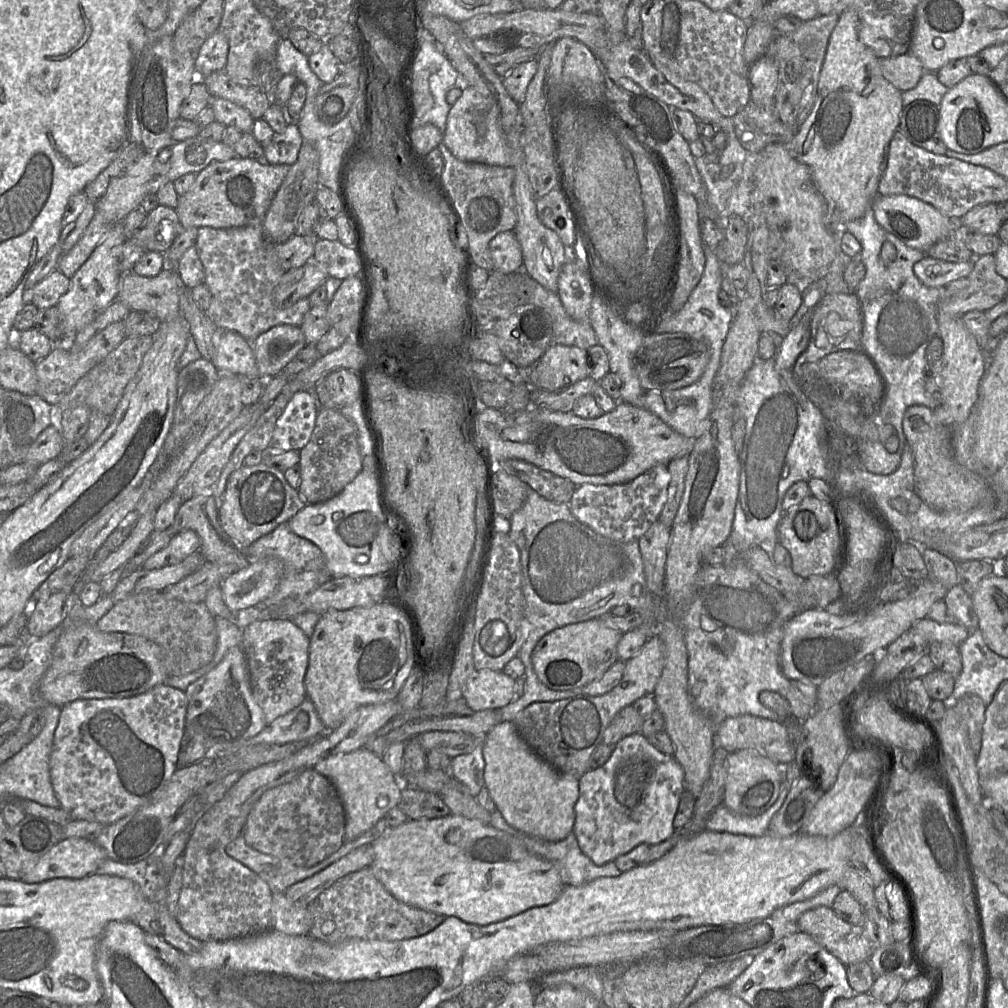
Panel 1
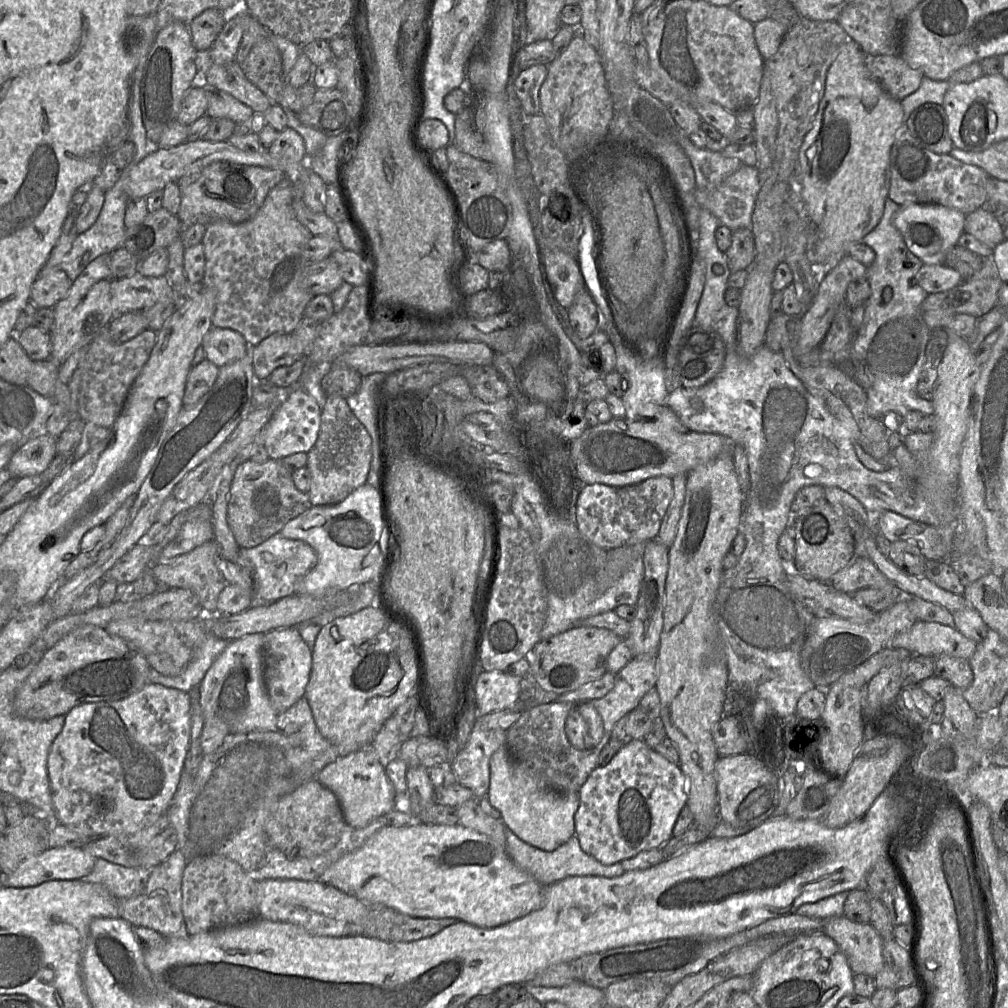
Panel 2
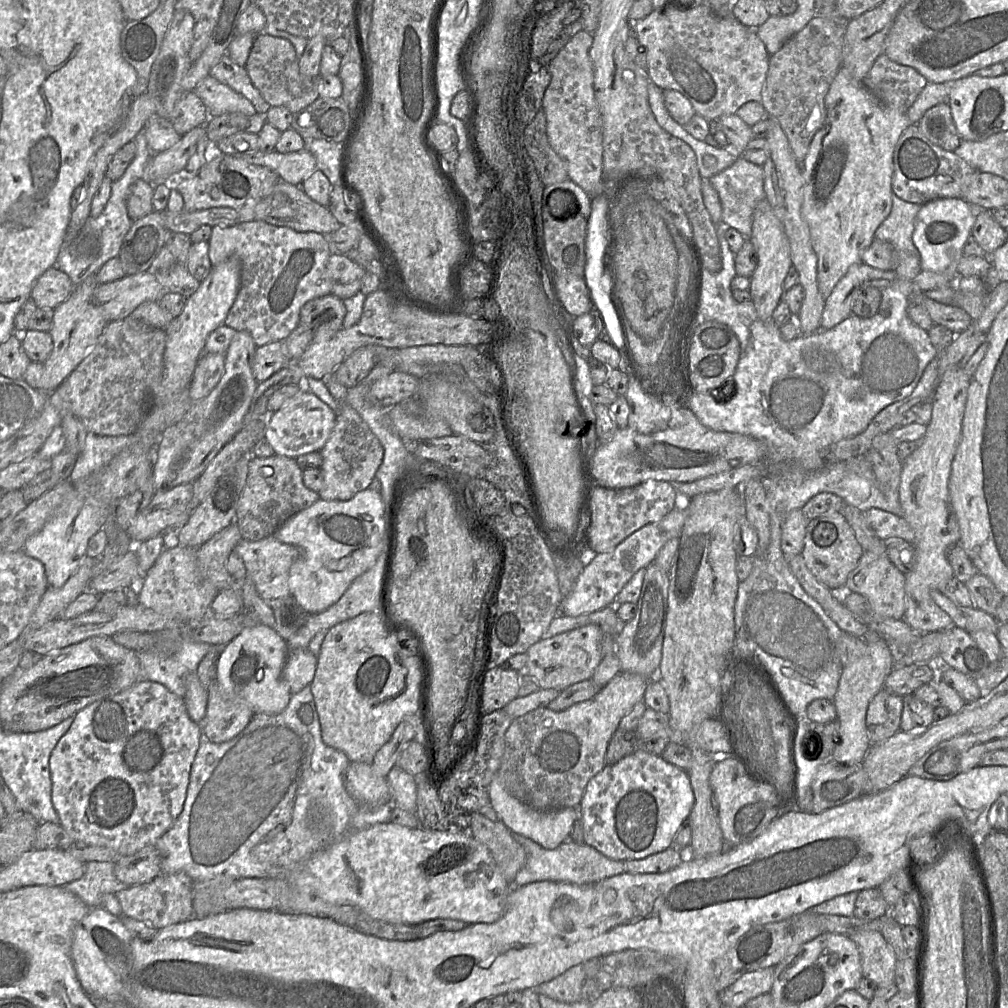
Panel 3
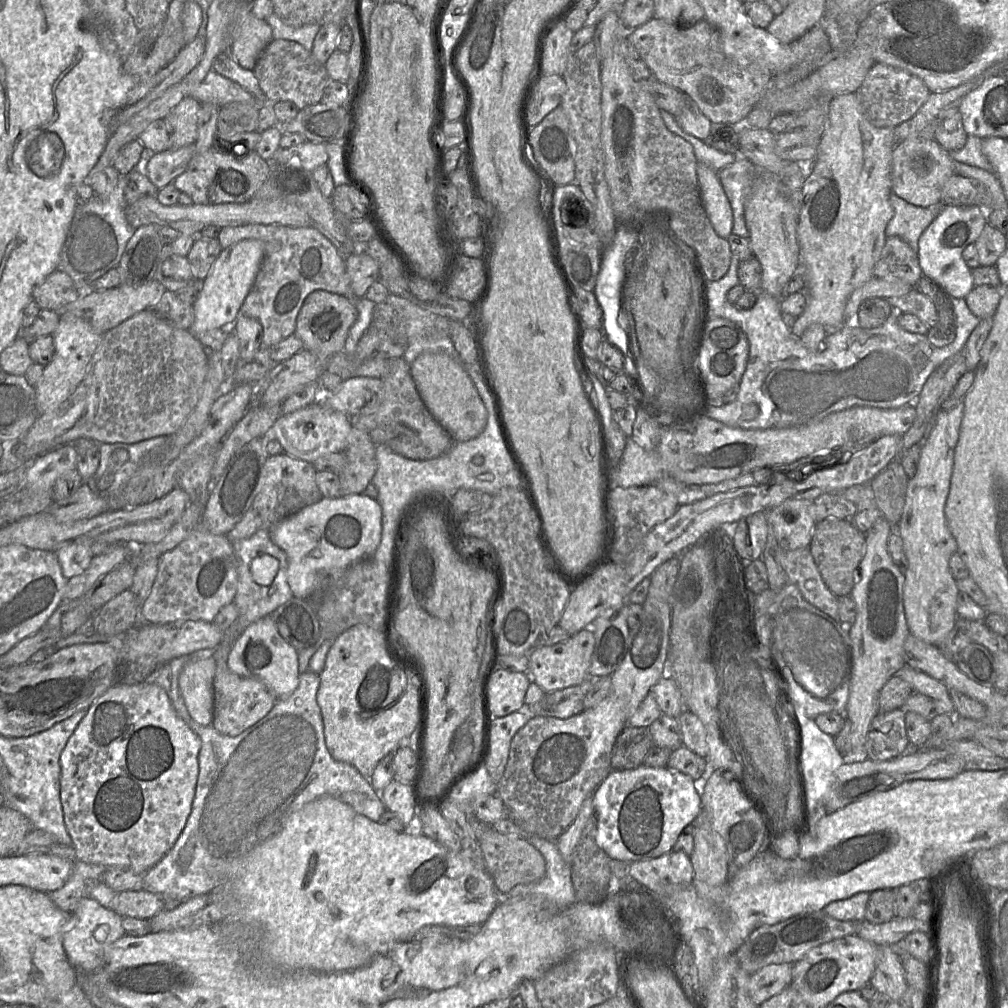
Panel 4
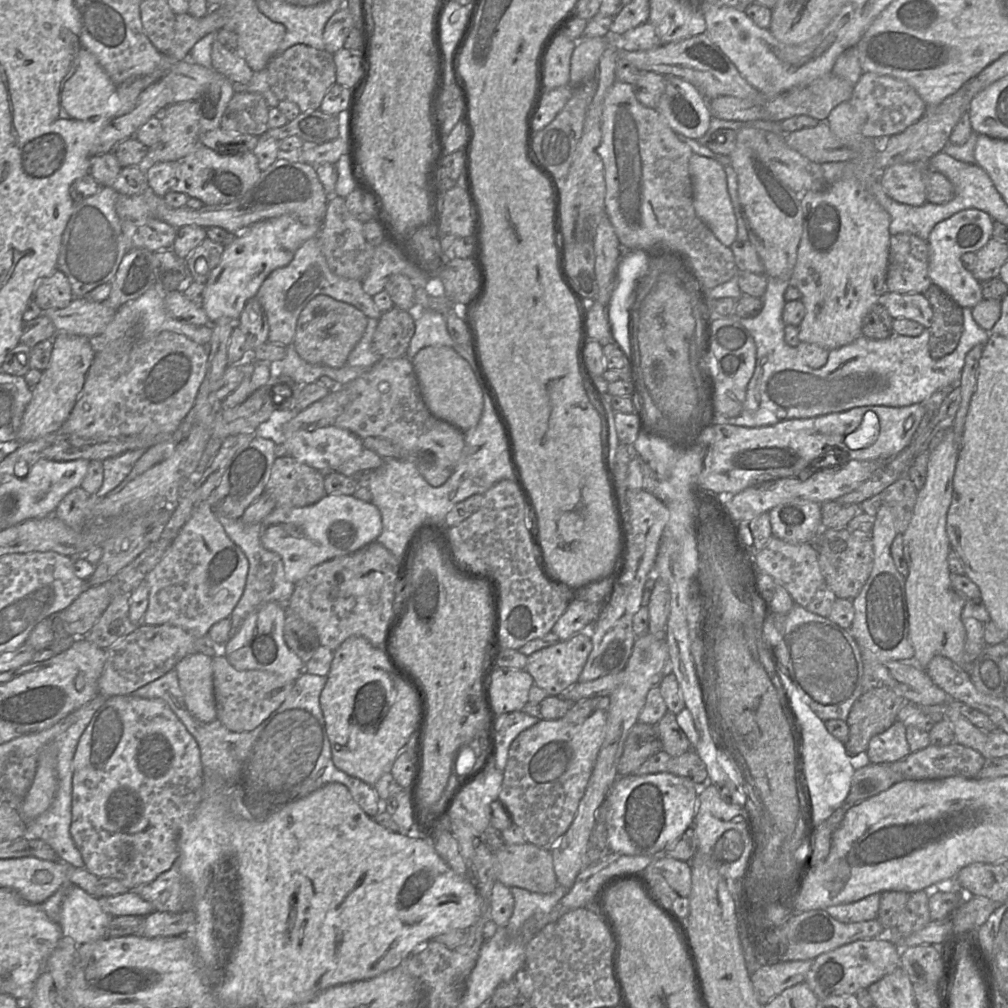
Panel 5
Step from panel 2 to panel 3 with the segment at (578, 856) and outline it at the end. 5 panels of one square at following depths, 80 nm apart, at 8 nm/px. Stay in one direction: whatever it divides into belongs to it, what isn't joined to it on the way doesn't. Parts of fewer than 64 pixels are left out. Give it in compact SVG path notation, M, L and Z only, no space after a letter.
M510 832L513 839L523 846L526 852L526 862L515 878L514 887L542 881L587 885L625 872L623 861L607 858L589 845L567 840L557 848L549 850L523 835Z

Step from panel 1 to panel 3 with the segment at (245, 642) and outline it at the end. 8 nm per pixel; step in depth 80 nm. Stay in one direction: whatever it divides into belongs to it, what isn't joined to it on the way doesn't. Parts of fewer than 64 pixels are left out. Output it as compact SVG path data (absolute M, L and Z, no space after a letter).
M307 648L290 649L282 668L282 680L292 695L309 685L315 675L317 658Z

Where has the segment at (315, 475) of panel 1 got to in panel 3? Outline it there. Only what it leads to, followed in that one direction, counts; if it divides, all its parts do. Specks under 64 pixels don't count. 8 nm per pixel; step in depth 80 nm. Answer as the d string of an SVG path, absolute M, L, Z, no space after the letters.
M330 376L326 379L326 386L338 403L338 410L335 426L319 451L323 459L319 469L323 474L324 485L318 494L323 500L345 501L368 488L381 465L383 448L356 410L346 403L347 388Z

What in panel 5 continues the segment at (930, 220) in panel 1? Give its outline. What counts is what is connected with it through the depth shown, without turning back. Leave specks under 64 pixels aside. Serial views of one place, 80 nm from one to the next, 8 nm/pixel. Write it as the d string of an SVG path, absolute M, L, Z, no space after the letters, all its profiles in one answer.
M965 209L936 224L928 237L928 272L931 281L961 308L972 309L984 299L980 282L971 271L963 267L961 255L966 252L976 253L988 243L993 236L993 222L993 219L982 210Z

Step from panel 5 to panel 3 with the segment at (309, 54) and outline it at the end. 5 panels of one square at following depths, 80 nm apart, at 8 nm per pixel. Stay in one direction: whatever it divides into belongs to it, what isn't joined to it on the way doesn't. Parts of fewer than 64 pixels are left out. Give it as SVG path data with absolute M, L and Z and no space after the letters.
M263 31L256 34L244 68L270 106L282 106L295 114L319 97L319 76L307 77L300 73L299 57L294 46L286 39Z

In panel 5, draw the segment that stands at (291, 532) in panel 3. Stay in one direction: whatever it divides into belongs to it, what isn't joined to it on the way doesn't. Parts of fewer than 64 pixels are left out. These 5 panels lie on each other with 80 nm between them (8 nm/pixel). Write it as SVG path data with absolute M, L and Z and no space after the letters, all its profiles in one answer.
M326 495L315 504L304 507L275 507L261 522L262 545L277 553L284 564L285 578L296 584L315 566L336 557L354 553L373 541L382 531L379 509L353 495Z

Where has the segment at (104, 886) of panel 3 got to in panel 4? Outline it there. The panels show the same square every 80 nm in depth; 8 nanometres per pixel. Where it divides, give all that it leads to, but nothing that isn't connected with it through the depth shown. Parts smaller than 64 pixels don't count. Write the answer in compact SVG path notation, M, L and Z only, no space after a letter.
M75 861L66 883L50 893L52 901L59 909L71 914L81 899L89 897L92 886L103 881L106 870L106 868L96 864Z

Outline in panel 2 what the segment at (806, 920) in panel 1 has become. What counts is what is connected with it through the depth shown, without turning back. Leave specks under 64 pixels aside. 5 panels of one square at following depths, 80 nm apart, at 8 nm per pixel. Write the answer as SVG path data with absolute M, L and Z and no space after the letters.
M845 916L823 919L821 932L835 941L854 974L874 977L883 969L884 940L870 923L858 923Z

